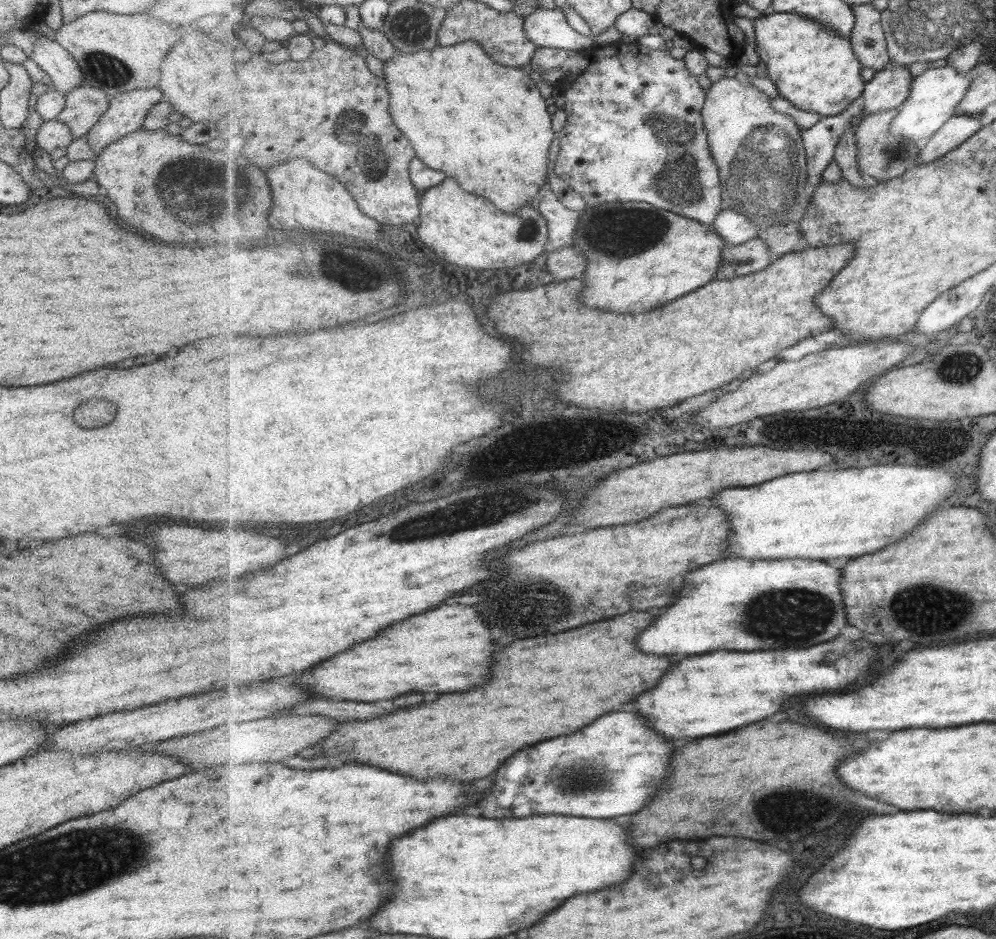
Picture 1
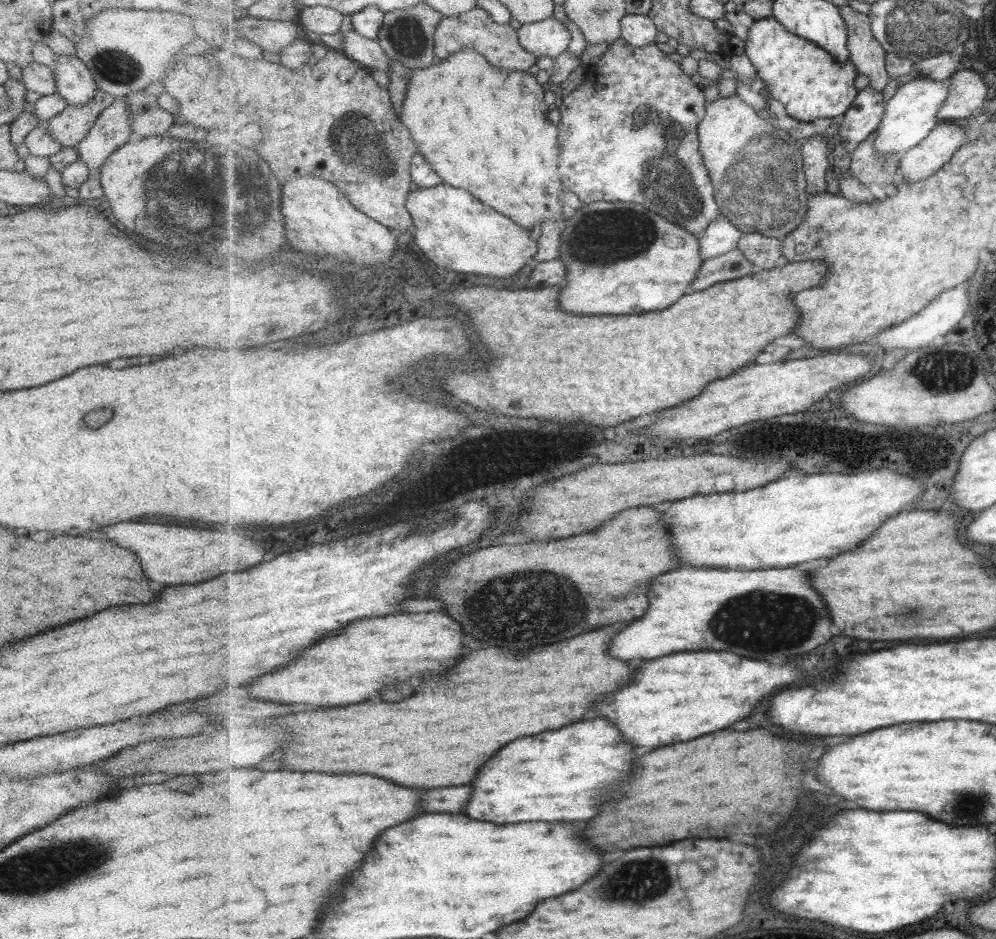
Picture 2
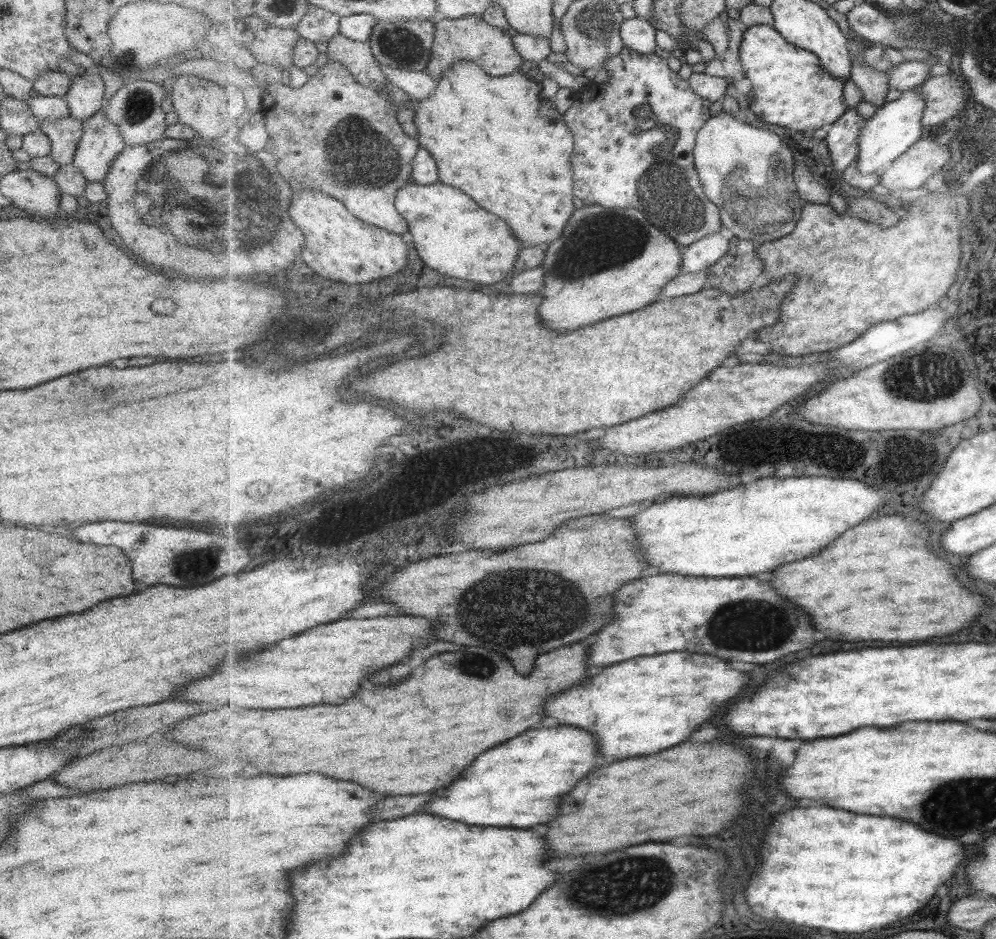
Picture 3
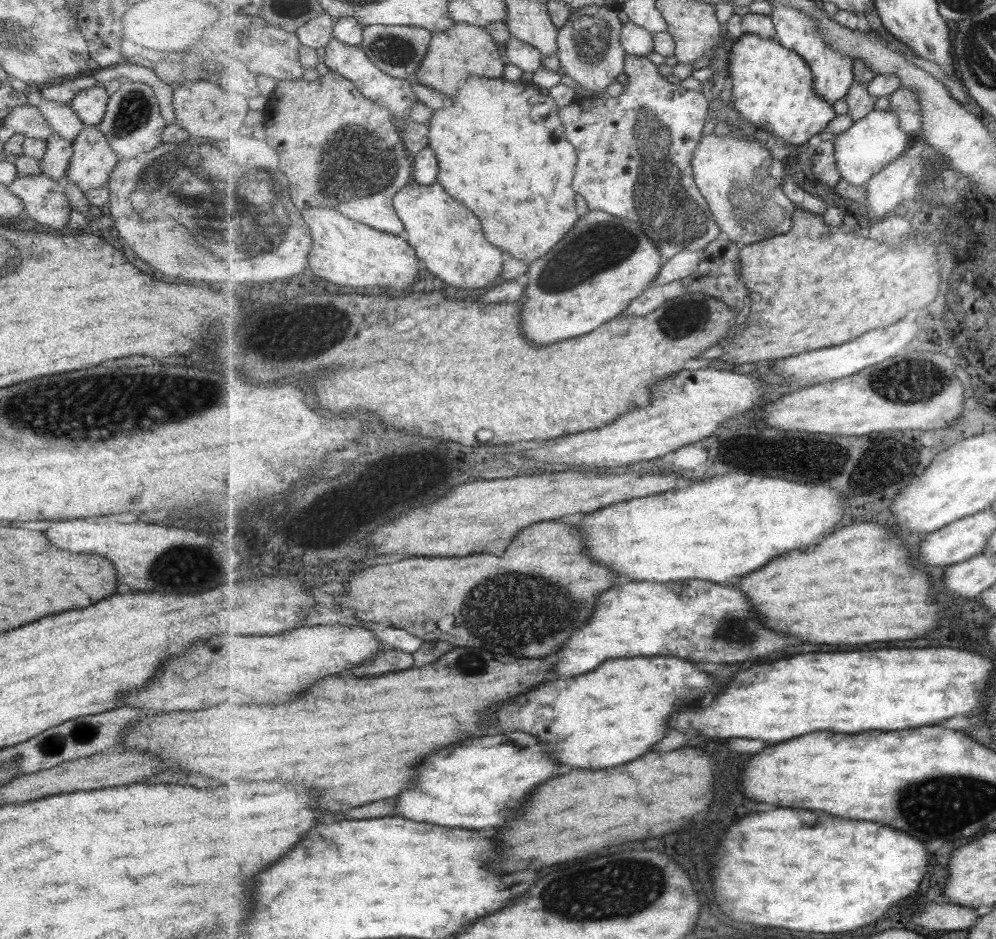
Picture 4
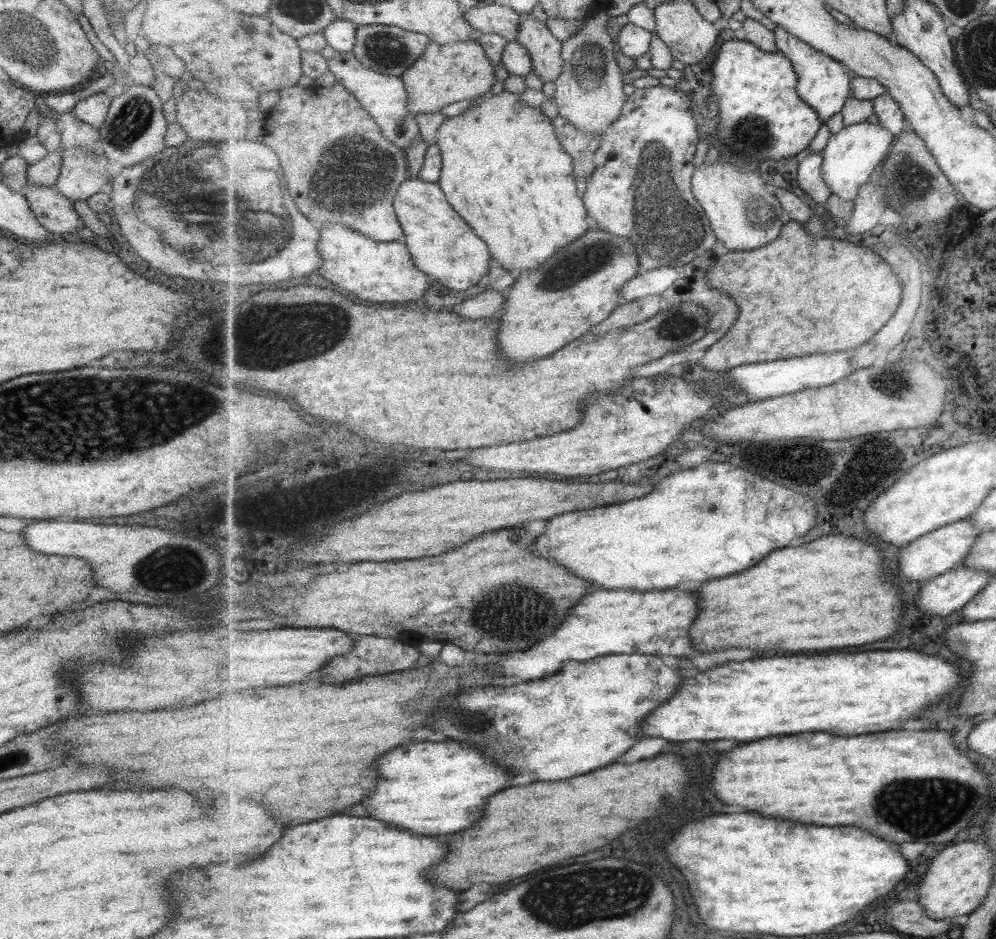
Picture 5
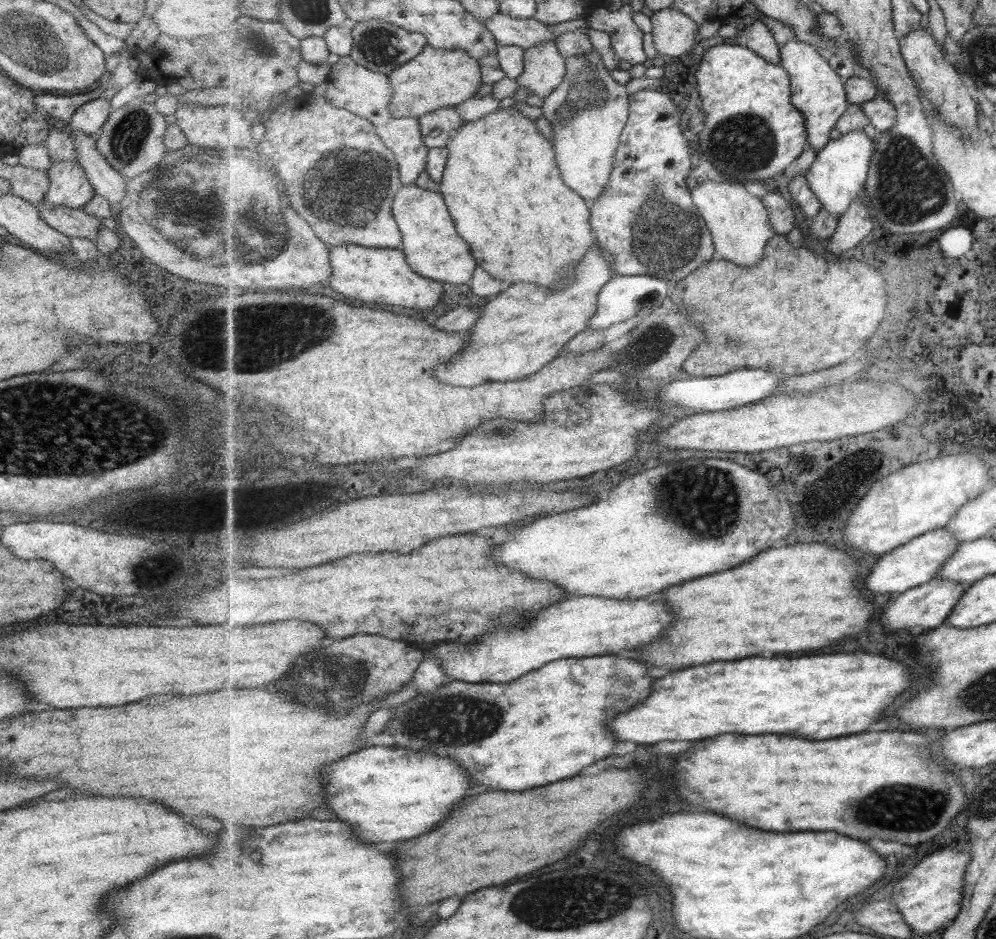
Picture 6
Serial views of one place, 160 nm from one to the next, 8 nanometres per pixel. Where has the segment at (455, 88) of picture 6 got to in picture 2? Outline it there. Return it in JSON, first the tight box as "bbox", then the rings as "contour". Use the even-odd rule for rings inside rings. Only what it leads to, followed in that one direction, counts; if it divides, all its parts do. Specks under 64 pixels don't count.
{"bbox":[434,6,538,72],"contour":[[[478,6],[457,16],[444,17],[434,37],[436,40],[435,54],[438,60],[445,60],[465,48],[472,48],[480,52],[489,64],[504,70],[527,72],[531,66],[537,64],[538,56],[529,52],[520,43],[517,29],[515,30],[509,24],[497,24],[489,12]]]}

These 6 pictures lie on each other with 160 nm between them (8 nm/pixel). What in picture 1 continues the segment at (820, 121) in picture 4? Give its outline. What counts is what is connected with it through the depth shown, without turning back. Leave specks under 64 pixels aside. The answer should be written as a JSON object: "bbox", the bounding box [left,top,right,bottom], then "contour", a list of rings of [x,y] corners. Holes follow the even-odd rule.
{"bbox":[753,11,866,118],"contour":[[[770,11],[754,19],[753,26],[755,51],[761,62],[766,64],[767,77],[776,85],[779,94],[788,99],[797,109],[817,113],[821,118],[838,116],[864,96],[866,82],[863,82],[863,76],[861,76],[864,65],[856,55],[851,39],[839,36],[808,16],[788,12]]]}

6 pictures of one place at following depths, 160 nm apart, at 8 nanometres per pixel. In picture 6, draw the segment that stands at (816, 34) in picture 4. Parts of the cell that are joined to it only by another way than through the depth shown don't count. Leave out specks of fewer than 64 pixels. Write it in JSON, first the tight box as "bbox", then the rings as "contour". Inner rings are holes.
{"bbox":[781,39,850,154],"contour":[[[795,39],[781,48],[781,65],[789,72],[792,79],[793,105],[805,114],[805,121],[808,122],[809,142],[807,146],[818,154],[829,145],[833,128],[836,128],[839,120],[848,112],[850,100],[845,81],[829,66],[826,54],[815,45]]]}

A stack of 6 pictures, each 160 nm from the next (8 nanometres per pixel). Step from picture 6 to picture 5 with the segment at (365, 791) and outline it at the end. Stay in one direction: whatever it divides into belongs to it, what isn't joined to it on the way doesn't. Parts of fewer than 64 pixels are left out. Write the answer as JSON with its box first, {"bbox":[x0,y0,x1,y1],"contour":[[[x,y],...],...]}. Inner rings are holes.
{"bbox":[365,740,511,836],"contour":[[[455,740],[447,742],[413,742],[403,744],[401,748],[395,748],[393,752],[381,756],[377,762],[377,770],[381,776],[381,782],[377,784],[377,792],[369,794],[365,798],[365,808],[369,810],[369,816],[377,820],[385,820],[387,824],[425,834],[425,836],[439,836],[439,834],[451,834],[459,832],[463,828],[469,828],[477,820],[481,820],[485,810],[485,800],[499,790],[507,788],[507,782],[511,774],[503,770],[501,766],[495,766],[493,760],[483,758],[479,750],[471,748],[469,744],[461,744]]]}

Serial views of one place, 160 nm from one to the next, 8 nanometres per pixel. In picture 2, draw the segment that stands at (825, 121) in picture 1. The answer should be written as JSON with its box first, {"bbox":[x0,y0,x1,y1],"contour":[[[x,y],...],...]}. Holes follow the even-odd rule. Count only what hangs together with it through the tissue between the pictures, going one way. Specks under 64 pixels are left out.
{"bbox":[802,135,831,196],"contour":[[[813,135],[802,142],[805,175],[809,182],[809,196],[828,192],[827,172],[830,170],[829,157],[831,149],[827,146],[826,138]]]}

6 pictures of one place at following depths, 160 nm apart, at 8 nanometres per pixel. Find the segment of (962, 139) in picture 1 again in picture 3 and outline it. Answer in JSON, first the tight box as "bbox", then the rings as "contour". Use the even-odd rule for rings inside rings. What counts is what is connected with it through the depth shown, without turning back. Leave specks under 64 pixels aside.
{"bbox":[880,136,951,192],"contour":[[[925,136],[911,149],[904,152],[904,155],[900,156],[885,174],[880,175],[880,184],[889,191],[907,190],[911,192],[916,189],[921,192],[923,191],[921,186],[927,182],[927,178],[938,174],[941,169],[945,168],[949,160],[951,160],[951,152],[947,147],[941,146],[938,140],[935,142],[933,138],[926,138]]]}

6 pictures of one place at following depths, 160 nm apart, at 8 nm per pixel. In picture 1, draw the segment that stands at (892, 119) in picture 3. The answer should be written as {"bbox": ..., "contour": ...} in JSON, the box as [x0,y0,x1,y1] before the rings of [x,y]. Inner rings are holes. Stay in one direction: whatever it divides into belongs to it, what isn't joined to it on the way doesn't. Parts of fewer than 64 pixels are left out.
{"bbox":[891,64,972,149],"contour":[[[949,64],[944,67],[927,69],[920,76],[915,77],[908,99],[905,100],[905,104],[899,109],[899,115],[891,124],[891,135],[897,141],[913,140],[921,149],[925,149],[933,136],[957,115],[957,108],[968,94],[972,80],[972,73],[959,73]]]}

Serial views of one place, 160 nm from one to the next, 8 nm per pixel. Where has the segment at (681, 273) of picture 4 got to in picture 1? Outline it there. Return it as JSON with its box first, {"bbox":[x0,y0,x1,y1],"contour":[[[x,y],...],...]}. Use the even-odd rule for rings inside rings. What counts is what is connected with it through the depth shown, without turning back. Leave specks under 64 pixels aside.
{"bbox":[713,209,761,247],"contour":[[[733,209],[722,210],[713,227],[724,237],[728,246],[733,247],[743,245],[745,241],[760,236],[759,232],[761,230],[751,217]]]}

